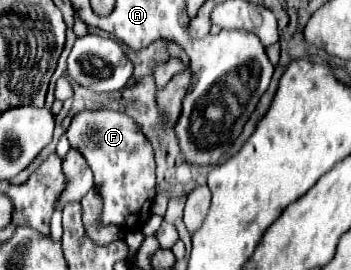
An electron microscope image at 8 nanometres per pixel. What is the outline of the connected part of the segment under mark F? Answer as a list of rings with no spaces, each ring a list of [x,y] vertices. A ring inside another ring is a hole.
[[[85,110],[73,116],[67,128],[71,150],[79,150],[95,174],[95,188],[103,198],[99,222],[121,228],[137,228],[151,216],[155,198],[155,160],[151,142],[137,122],[119,110]]]

